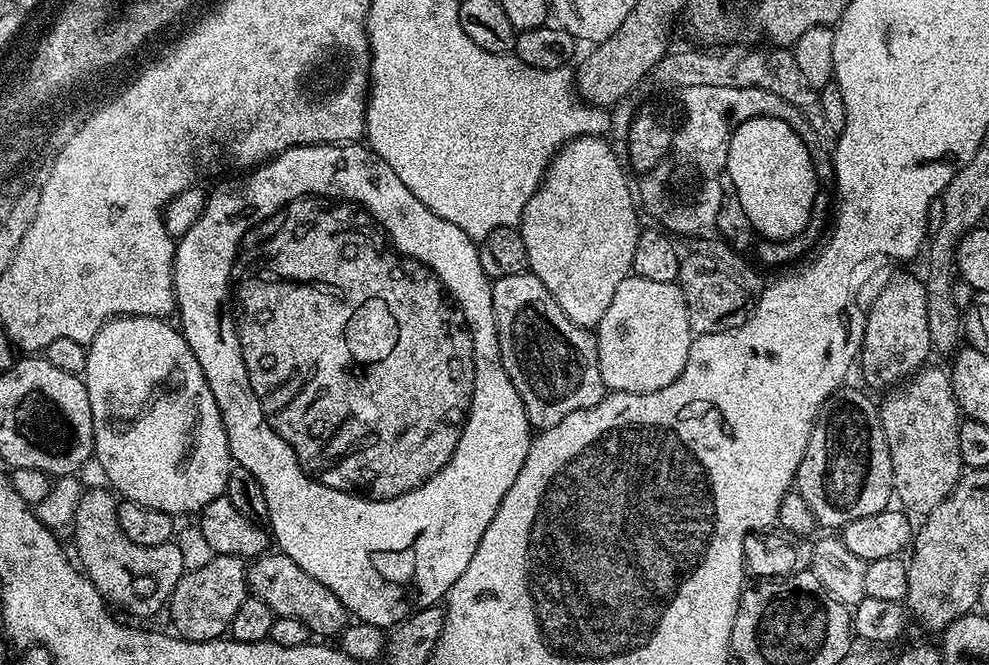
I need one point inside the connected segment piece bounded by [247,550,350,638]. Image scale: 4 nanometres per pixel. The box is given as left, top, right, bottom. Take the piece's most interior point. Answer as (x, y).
(277, 580)

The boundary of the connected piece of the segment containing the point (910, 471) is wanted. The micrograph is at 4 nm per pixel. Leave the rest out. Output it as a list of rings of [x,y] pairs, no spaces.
[[[909,379],[903,386],[889,391],[878,407],[886,446],[890,450],[895,499],[898,504],[900,500],[899,507],[905,513],[917,512],[917,517],[923,518],[960,482],[962,465],[958,454],[958,426],[962,413],[947,379],[920,379]]]

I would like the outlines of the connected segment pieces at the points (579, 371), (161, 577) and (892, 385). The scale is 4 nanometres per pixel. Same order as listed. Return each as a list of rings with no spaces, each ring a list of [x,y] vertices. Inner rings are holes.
[[[530,270],[493,280],[491,286],[502,366],[522,398],[533,429],[558,426],[566,414],[598,406],[606,389],[598,366],[595,335],[570,322],[550,290]]]
[[[92,488],[89,492],[87,489],[76,504],[76,517],[70,525],[70,532],[76,535],[75,559],[109,605],[117,604],[136,616],[152,616],[167,605],[174,586],[184,577],[182,551],[176,542],[162,546],[138,546],[138,542],[130,542],[122,534],[122,526],[118,526],[117,497],[104,488]]]
[[[900,272],[877,294],[872,309],[867,309],[864,345],[860,348],[858,368],[864,371],[869,389],[895,389],[901,382],[915,377],[919,373],[916,371],[927,362],[928,352],[933,351],[926,320],[927,290],[924,283],[919,275],[907,276]]]

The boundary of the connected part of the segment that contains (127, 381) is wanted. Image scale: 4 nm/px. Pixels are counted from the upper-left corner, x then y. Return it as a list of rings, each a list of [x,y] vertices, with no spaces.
[[[118,316],[108,319],[98,330],[98,334],[94,334],[91,344],[87,345],[88,357],[82,379],[86,386],[86,394],[90,398],[94,460],[95,463],[100,463],[105,478],[109,480],[107,483],[125,500],[133,500],[142,506],[168,512],[173,518],[180,518],[183,512],[199,513],[201,508],[214,502],[214,498],[225,495],[228,475],[234,467],[234,461],[222,414],[218,410],[218,402],[214,402],[214,394],[206,382],[206,374],[202,374],[202,366],[198,366],[198,358],[194,358],[194,350],[190,350],[183,331],[176,326],[171,328],[168,323],[167,319],[158,316]]]

